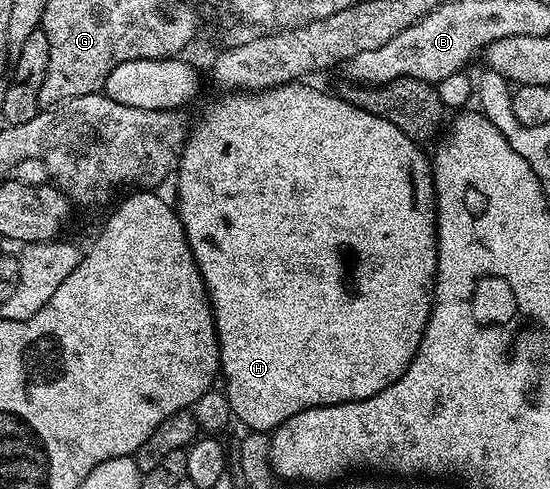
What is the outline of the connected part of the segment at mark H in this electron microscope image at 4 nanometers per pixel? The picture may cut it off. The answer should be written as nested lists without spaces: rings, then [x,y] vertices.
[[[294,81],[283,83],[278,87],[267,87],[260,91],[243,91],[240,93],[222,94],[222,99],[217,99],[201,115],[201,120],[192,128],[188,128],[183,140],[183,146],[179,151],[179,158],[175,168],[175,180],[177,179],[177,203],[175,210],[181,219],[181,224],[185,230],[185,236],[189,242],[191,253],[197,262],[197,268],[201,274],[201,279],[205,283],[205,288],[209,294],[209,303],[213,306],[213,320],[217,330],[217,344],[221,354],[220,378],[225,379],[223,390],[229,399],[229,407],[233,410],[233,419],[241,422],[245,429],[264,429],[272,433],[283,421],[295,417],[295,413],[303,413],[312,407],[330,407],[336,403],[350,403],[359,401],[367,397],[373,397],[387,385],[399,381],[411,365],[415,353],[419,349],[419,341],[425,332],[425,326],[429,320],[429,310],[433,304],[433,281],[437,278],[437,198],[433,192],[433,173],[430,160],[424,155],[422,148],[413,142],[407,133],[403,133],[391,121],[379,117],[375,113],[365,111],[349,102],[348,98],[337,95],[324,95],[317,87],[308,87],[308,82]]]

